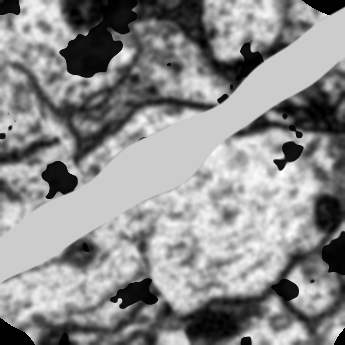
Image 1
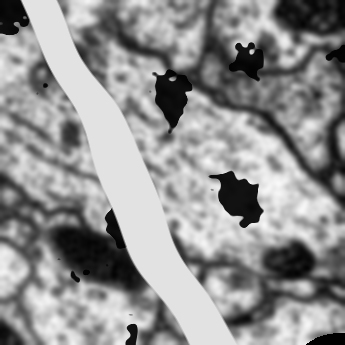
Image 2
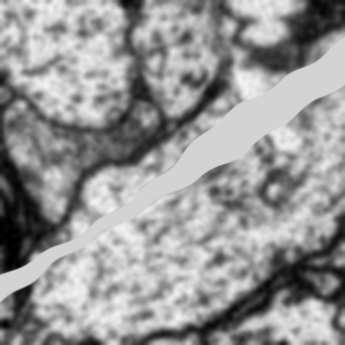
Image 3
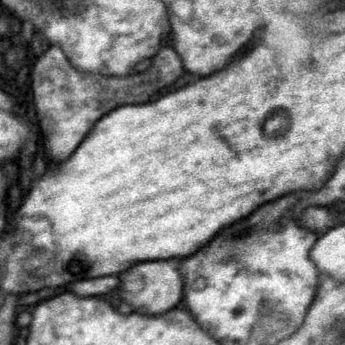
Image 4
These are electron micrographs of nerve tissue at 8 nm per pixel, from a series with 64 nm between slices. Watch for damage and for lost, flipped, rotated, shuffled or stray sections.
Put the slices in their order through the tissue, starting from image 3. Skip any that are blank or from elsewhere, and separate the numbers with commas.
3, 4, 1, 2

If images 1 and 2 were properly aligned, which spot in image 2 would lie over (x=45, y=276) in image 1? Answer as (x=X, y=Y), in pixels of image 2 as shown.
(x=35, y=120)

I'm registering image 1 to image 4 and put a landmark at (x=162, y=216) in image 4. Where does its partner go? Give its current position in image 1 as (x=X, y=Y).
(x=244, y=253)

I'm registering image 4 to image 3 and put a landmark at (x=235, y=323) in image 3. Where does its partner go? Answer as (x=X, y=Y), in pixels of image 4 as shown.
(x=215, y=249)

